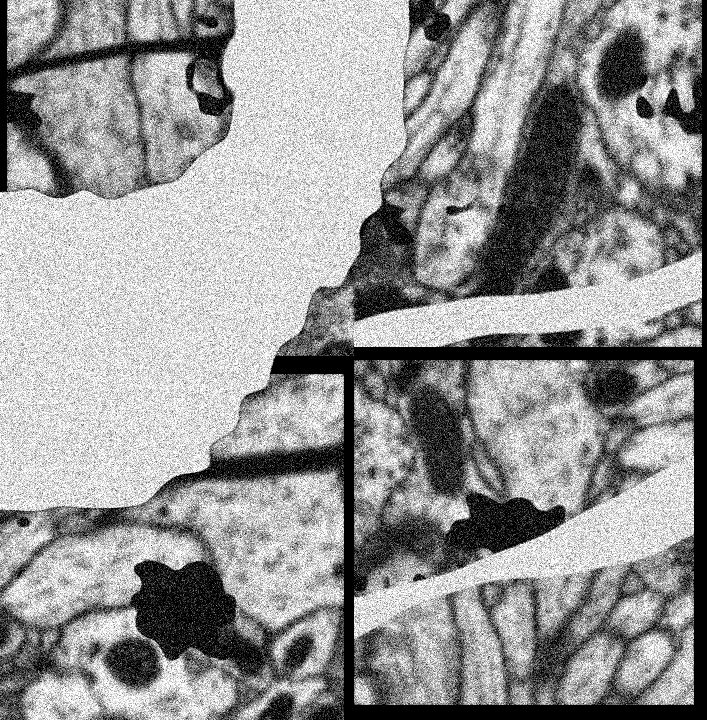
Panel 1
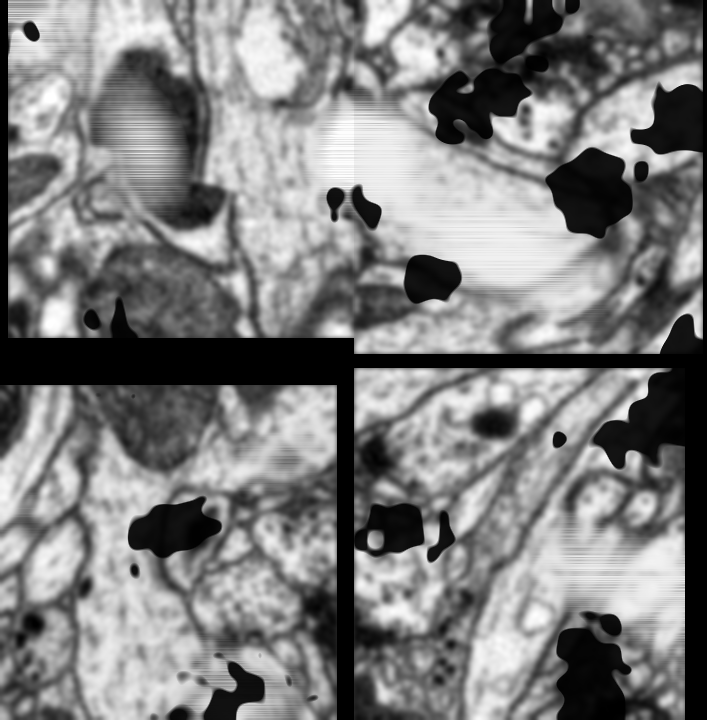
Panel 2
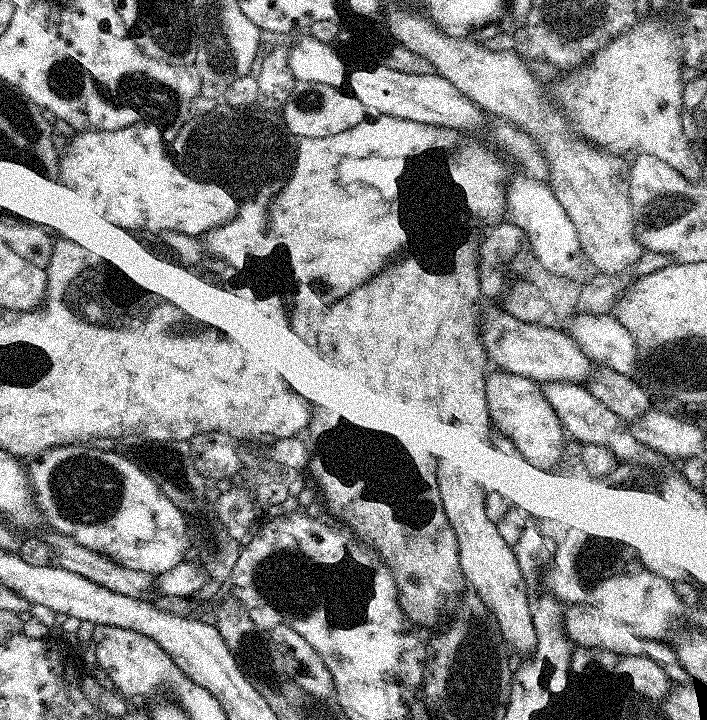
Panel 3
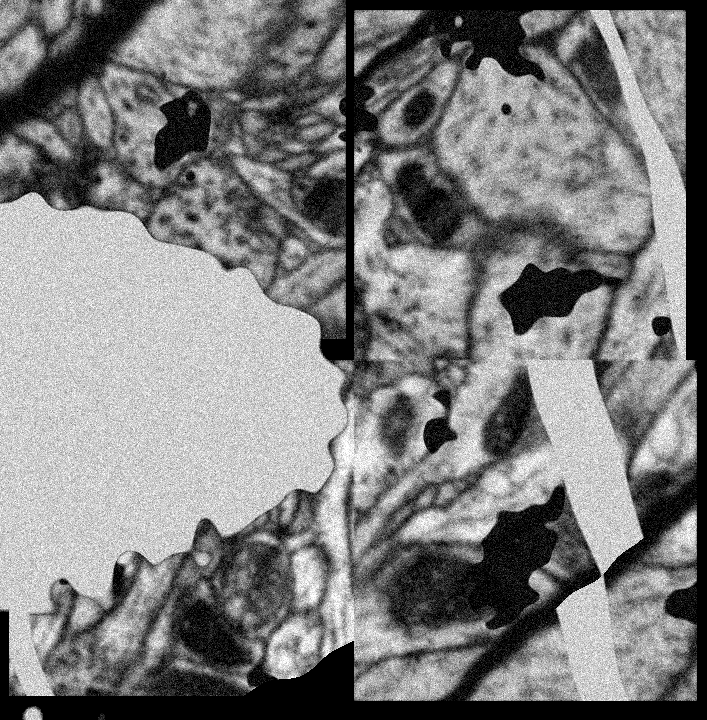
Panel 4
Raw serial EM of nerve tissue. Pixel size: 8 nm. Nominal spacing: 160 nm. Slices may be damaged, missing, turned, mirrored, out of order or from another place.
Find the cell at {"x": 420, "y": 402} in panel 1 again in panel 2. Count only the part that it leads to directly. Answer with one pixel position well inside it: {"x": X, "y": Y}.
{"x": 249, "y": 603}

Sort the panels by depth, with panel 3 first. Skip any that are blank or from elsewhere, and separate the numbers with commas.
3, 1, 4, 2

